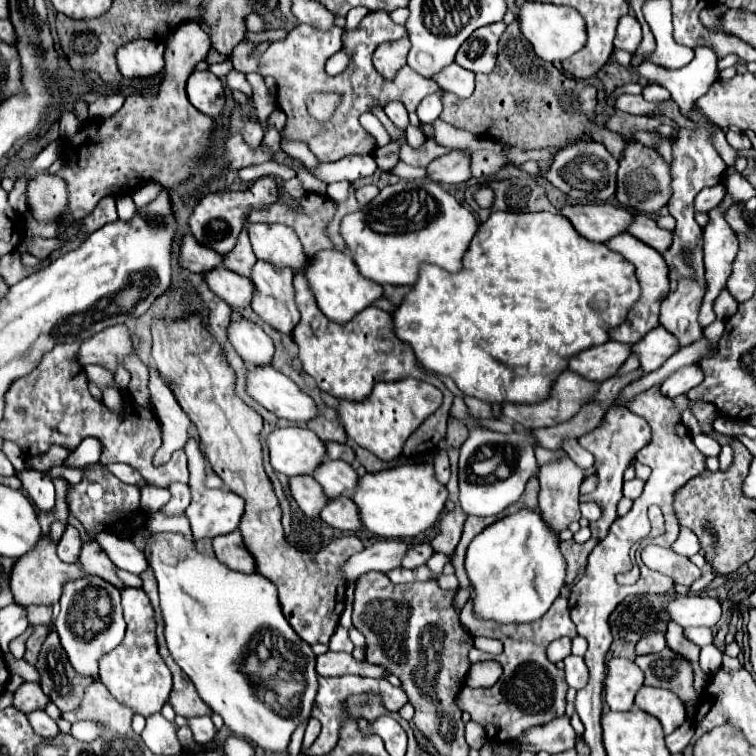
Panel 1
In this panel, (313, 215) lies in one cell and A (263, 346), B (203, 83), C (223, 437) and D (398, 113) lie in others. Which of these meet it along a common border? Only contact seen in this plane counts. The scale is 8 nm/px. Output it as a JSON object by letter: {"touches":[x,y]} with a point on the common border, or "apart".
{"A":"apart","B":"apart","C":"apart","D":"apart"}

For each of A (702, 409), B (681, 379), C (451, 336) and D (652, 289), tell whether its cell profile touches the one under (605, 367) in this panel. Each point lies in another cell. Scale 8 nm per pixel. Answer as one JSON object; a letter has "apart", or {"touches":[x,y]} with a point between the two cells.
{"A":"apart","B":"apart","C":{"touches":[584,350]},"D":{"touches":[619,341]}}

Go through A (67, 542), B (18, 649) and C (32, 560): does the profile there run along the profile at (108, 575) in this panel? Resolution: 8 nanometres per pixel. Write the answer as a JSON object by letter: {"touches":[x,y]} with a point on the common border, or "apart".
{"A":{"touches":[80,552]},"B":"apart","C":{"touches":[82,568]}}

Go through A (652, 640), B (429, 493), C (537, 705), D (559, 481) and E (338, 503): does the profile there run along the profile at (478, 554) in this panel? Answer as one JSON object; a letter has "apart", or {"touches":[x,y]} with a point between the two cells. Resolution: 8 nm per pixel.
{"A":"apart","B":"apart","C":{"touches":[508,622]},"D":{"touches":[547,521]},"E":"apart"}

